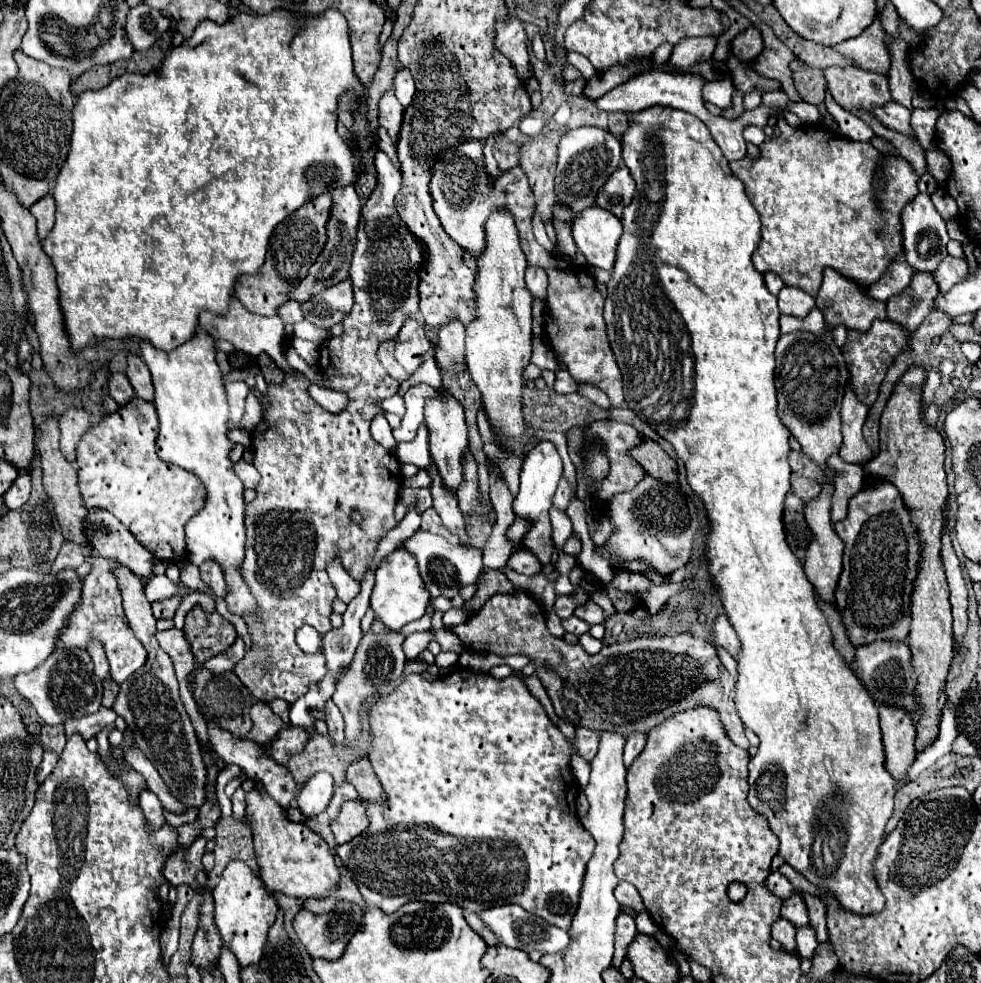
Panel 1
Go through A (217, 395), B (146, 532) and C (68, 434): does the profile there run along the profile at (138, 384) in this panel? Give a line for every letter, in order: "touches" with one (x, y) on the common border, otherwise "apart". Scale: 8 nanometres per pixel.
A: touches (151, 377)
B: touches (144, 399)
C: apart

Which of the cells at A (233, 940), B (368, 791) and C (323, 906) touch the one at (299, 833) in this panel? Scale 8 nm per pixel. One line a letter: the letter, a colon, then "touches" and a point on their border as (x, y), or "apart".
A: touches (264, 885)
B: apart
C: touches (317, 898)

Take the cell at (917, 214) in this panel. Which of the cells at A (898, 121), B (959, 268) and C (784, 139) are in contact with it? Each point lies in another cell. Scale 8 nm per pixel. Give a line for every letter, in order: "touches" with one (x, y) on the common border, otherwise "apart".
A: apart
B: touches (937, 265)
C: touches (900, 223)

